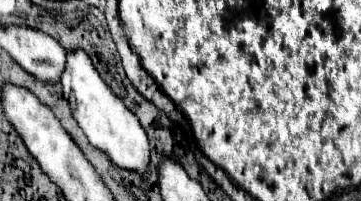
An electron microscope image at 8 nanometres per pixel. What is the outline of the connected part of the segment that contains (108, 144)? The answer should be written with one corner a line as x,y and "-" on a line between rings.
67,50
65,68
61,74
61,90
63,98
69,102
75,120
79,122
81,130
85,132
87,140
109,154
109,158
127,170
135,170
145,174
149,164
149,140
139,122
139,118
113,94
113,90
103,82
97,68
93,66
91,58
83,50

